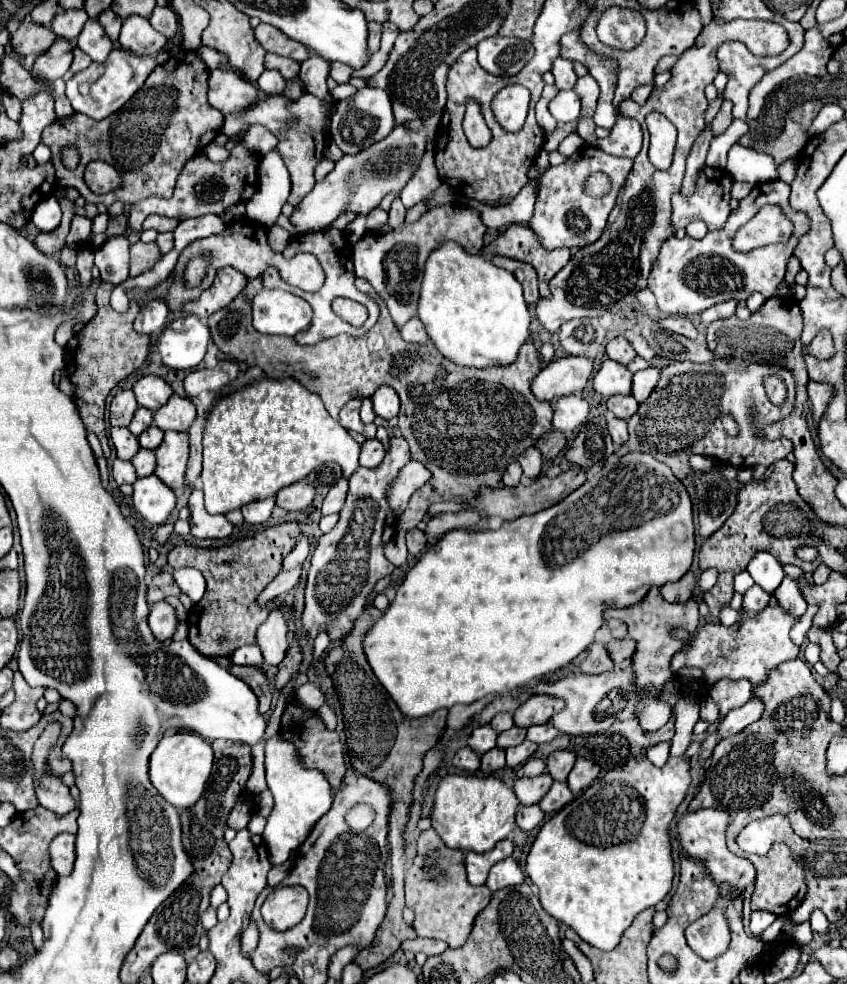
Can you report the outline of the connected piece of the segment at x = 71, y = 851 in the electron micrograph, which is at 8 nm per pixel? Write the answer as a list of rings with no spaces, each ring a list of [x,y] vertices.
[[[59,834],[51,842],[49,852],[51,852],[51,866],[59,876],[73,872],[73,862],[75,862],[75,836],[73,834]]]

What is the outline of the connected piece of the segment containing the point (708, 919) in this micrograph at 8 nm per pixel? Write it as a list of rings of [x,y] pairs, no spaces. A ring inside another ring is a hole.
[[[719,900],[715,910],[705,914],[703,918],[695,920],[685,930],[687,944],[695,950],[695,954],[699,954],[705,960],[713,960],[713,958],[721,956],[731,942],[729,926],[723,916],[723,910],[725,910],[725,900]]]

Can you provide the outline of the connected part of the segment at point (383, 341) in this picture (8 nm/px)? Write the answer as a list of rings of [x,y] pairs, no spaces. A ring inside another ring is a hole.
[[[356,278],[355,285],[359,291],[370,294],[379,305],[379,320],[377,324],[363,334],[361,338],[341,334],[329,340],[323,340],[315,346],[301,346],[293,338],[287,336],[267,336],[257,330],[253,330],[251,324],[251,302],[245,292],[241,292],[229,306],[217,310],[217,314],[211,314],[207,324],[213,334],[213,342],[219,346],[223,354],[227,354],[235,362],[245,362],[247,366],[259,366],[269,378],[281,380],[281,378],[295,378],[299,384],[303,384],[307,390],[321,396],[327,412],[337,420],[339,410],[345,402],[353,398],[369,398],[379,386],[391,386],[399,398],[401,398],[401,412],[399,412],[399,428],[403,432],[403,438],[407,440],[411,448],[411,458],[423,462],[431,472],[433,478],[421,486],[409,500],[409,506],[399,516],[399,528],[409,532],[413,530],[423,516],[427,514],[427,508],[433,502],[469,502],[483,486],[499,486],[501,476],[509,462],[515,462],[519,454],[523,454],[527,448],[535,446],[537,438],[551,430],[551,404],[541,402],[531,392],[531,382],[539,374],[539,354],[531,342],[521,346],[519,358],[515,364],[507,368],[463,368],[447,358],[441,358],[437,348],[429,342],[427,346],[409,344],[401,338],[397,326],[393,324],[389,316],[388,308],[383,299],[375,292],[369,282],[363,278]]]

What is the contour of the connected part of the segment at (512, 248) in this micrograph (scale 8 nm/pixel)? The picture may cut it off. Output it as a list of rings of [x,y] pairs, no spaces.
[[[511,224],[499,238],[481,250],[481,256],[507,256],[519,262],[527,262],[537,270],[539,280],[551,280],[567,262],[569,248],[545,250],[533,230],[525,224]]]

